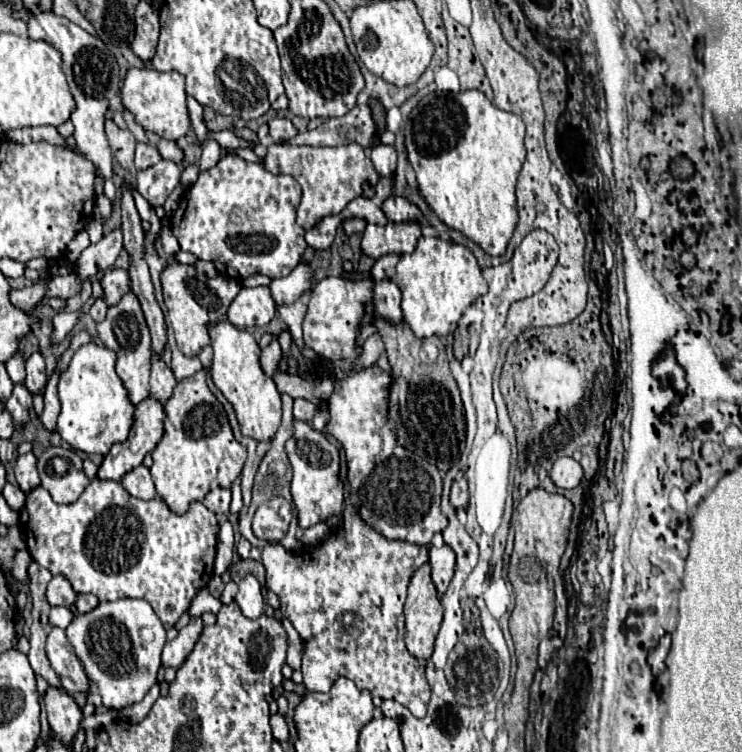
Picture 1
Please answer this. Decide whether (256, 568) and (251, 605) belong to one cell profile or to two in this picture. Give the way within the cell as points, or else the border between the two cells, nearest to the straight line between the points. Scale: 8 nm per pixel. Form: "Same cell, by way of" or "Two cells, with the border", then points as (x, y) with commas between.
Two cells, with the border (238, 579), (244, 578), (246, 575), (254, 575), (261, 584), (262, 595), (266, 600)

